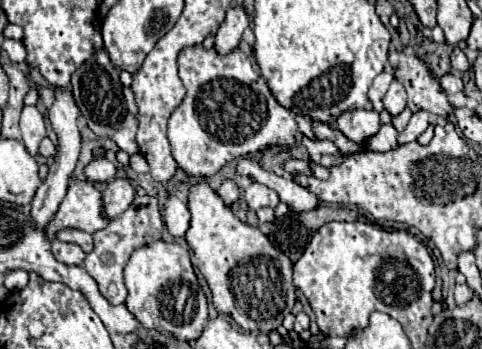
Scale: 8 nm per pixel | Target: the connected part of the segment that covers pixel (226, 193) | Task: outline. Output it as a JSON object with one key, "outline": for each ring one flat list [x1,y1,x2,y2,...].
{"outline":[[224,180,222,186,218,188,218,196,224,200,226,206,232,206,238,200,240,192,238,192,238,186,232,180]]}

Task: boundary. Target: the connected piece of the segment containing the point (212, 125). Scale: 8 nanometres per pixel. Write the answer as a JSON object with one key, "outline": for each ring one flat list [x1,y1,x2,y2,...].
{"outline":[[192,46,182,50,182,54,178,56,178,68,180,68,180,78,188,92,182,104,170,116,168,140,172,146,174,160,188,176,206,180,218,174,220,168,228,164,232,158,254,154,268,146,280,146,280,144,294,146,298,132,298,126,294,122,294,112,278,104,266,80,260,74,256,74,252,62,238,48,226,56,220,56,214,48,204,50,202,46]]}

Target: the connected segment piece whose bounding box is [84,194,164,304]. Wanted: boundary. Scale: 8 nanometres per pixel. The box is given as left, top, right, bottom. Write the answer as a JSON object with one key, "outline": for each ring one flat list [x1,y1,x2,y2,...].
{"outline":[[144,194,144,196,136,196,132,200,132,204,128,206,128,210,120,218,112,220,106,228,102,228,100,232,94,234,94,250,86,256,84,268,98,282,102,296,110,304,124,304,124,300,126,300,128,292,124,286,124,266,126,266,130,254,136,248,150,244,154,240,154,236,158,236,158,240,160,240,162,230,164,230,164,222,160,216,158,198]]}

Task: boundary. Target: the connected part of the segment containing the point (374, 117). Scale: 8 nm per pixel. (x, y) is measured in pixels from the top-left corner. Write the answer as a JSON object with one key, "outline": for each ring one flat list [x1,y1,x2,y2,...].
{"outline":[[352,110,352,112,342,112,336,120,336,128,344,132,350,140,362,144,370,136,374,136,380,128,380,118,376,110]]}

